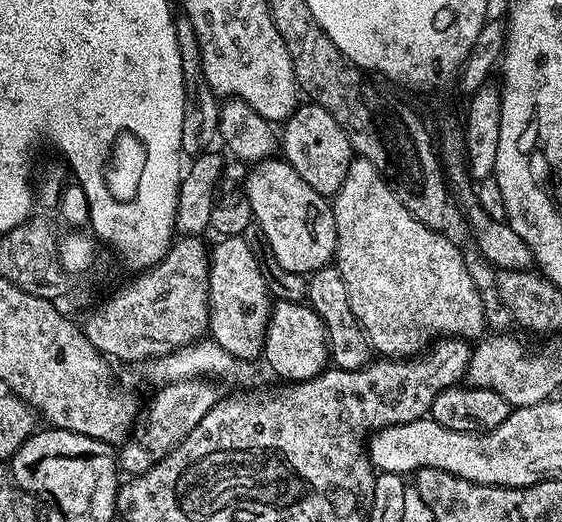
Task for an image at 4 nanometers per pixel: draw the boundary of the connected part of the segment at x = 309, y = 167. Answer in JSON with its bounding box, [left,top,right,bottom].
[280,106,352,198]

